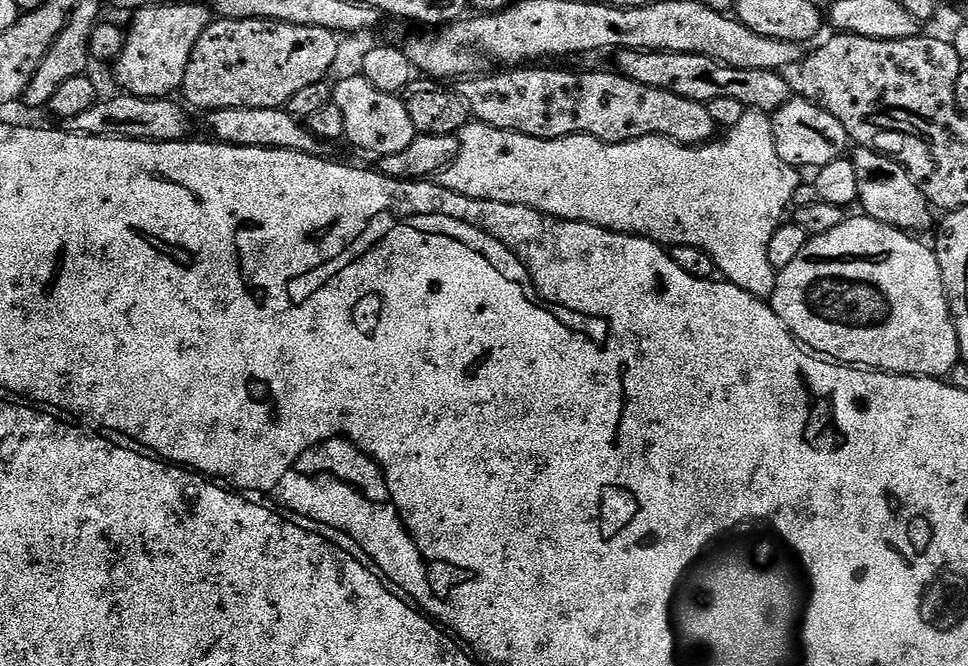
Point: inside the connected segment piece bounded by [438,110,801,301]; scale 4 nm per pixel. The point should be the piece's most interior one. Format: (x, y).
(729, 198)

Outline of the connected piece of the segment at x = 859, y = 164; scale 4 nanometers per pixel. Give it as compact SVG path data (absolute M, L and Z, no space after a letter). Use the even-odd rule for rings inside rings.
M857 147L855 152L854 163L860 175L859 203L864 204L863 215L909 234L920 234L923 228L931 226L933 209L924 197L924 189L911 176L908 169L892 157L883 156L872 148Z

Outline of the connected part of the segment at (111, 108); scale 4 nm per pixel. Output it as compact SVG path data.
M119 94L112 99L101 99L90 110L68 120L66 128L81 136L110 136L114 140L153 140L159 144L188 140L188 131L192 128L189 109L183 103L175 104L174 101L172 98L151 100L145 96Z

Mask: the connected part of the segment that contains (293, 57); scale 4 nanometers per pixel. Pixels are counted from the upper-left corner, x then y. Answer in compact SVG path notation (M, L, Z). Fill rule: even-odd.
M217 19L194 46L184 79L183 99L193 109L204 108L205 113L227 108L284 108L300 90L314 86L328 76L327 72L340 56L340 40L341 37L330 30L280 24L276 20Z

